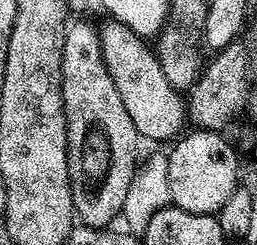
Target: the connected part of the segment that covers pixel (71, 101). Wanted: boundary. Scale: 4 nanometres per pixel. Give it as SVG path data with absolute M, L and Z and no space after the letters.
M84 20L69 21L64 33L62 48L62 100L66 116L66 140L68 141L68 175L72 181L72 208L75 217L83 225L97 228L107 227L117 221L122 204L126 204L126 192L130 188L130 180L134 180L134 172L138 165L136 158L136 142L138 135L134 128L134 120L130 120L130 112L126 112L126 104L122 104L122 96L118 96L118 88L114 88L114 80L104 63L101 31Z

